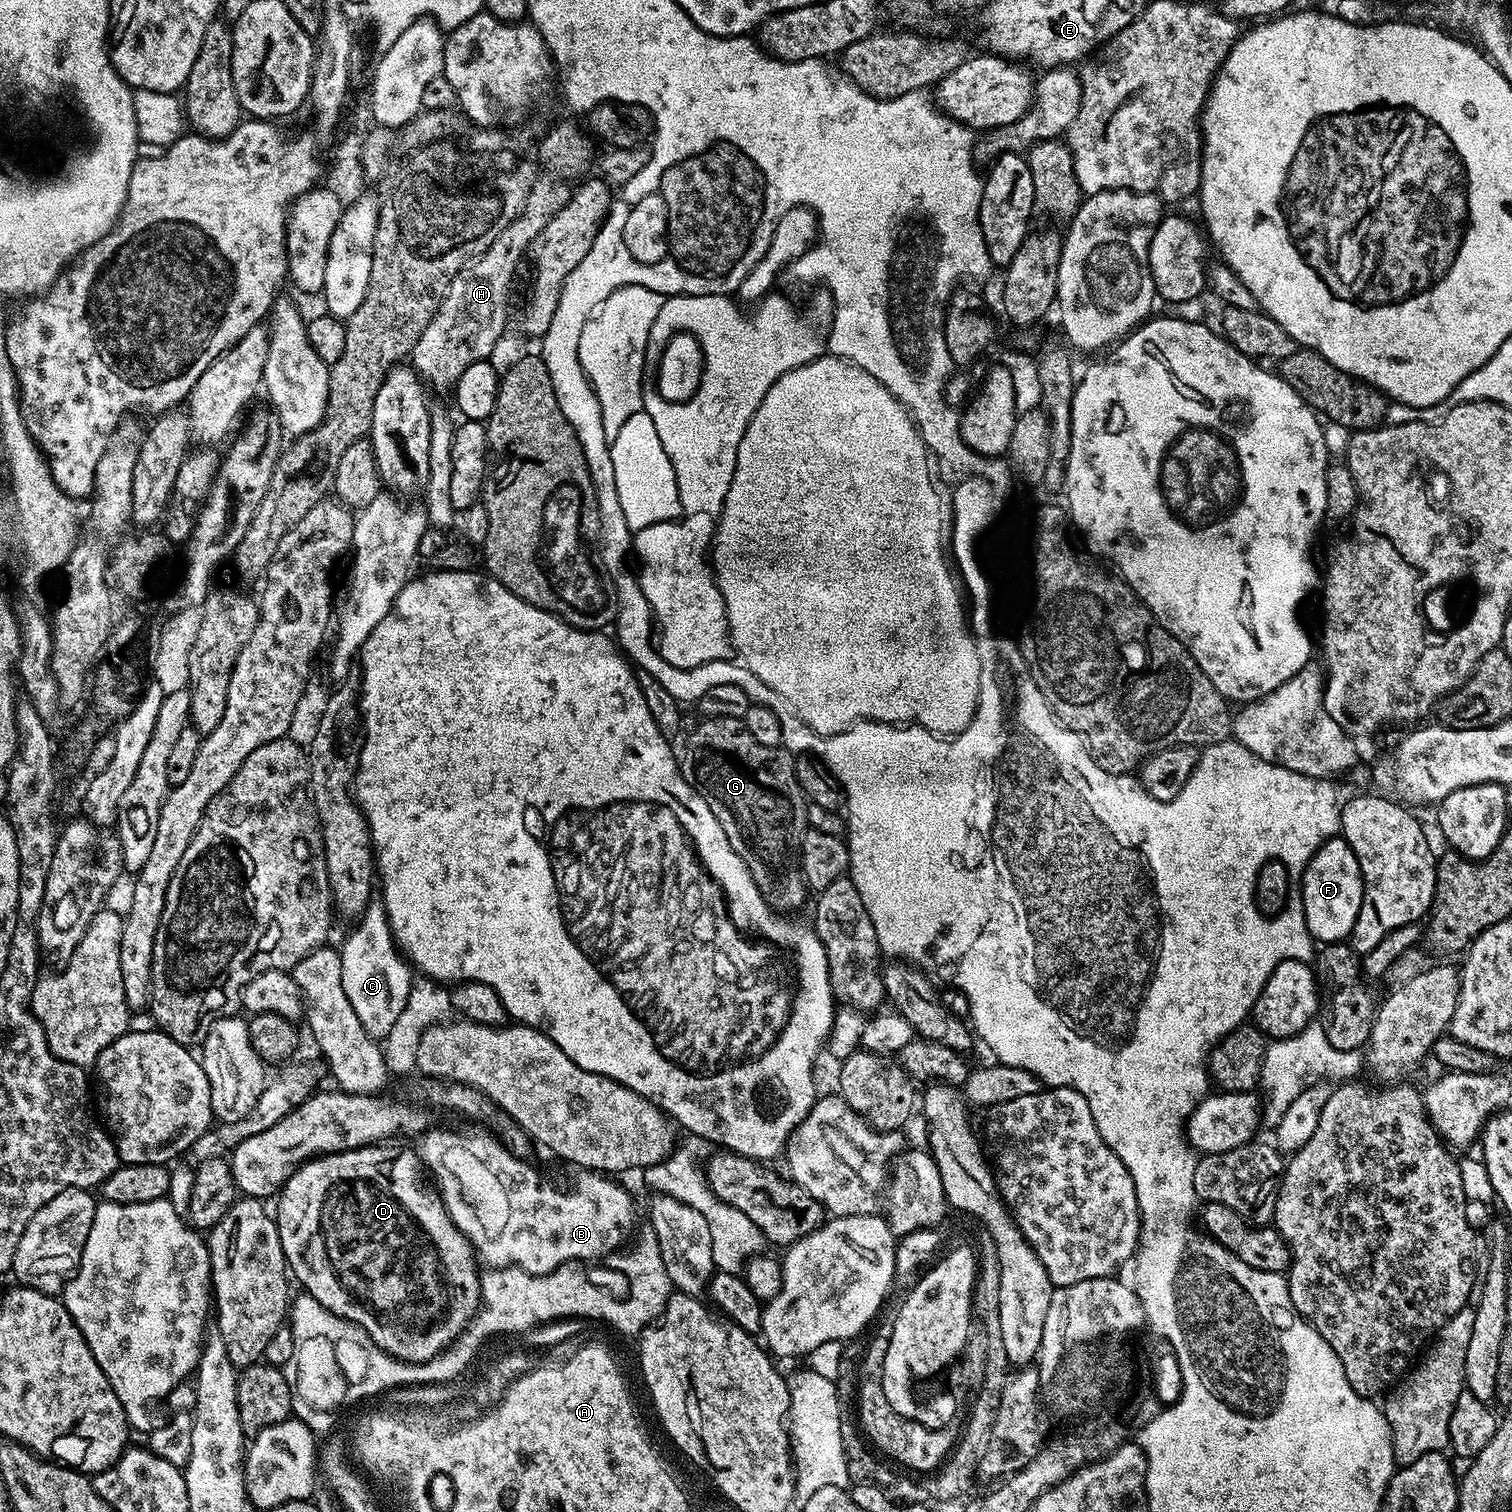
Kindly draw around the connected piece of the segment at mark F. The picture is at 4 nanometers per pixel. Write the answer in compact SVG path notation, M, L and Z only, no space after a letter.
M1334 835L1320 845L1299 880L1298 899L1313 940L1324 946L1347 941L1354 930L1354 922L1358 922L1358 910L1364 897L1364 879L1358 858L1344 841L1343 835Z

